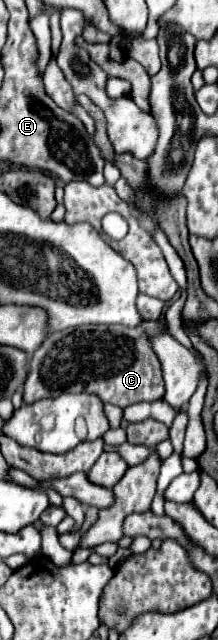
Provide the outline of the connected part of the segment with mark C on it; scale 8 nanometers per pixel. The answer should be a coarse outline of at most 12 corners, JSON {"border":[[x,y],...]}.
{"border":[[139,328],[49,334],[29,362],[23,402],[89,390],[129,406],[165,394]]}

